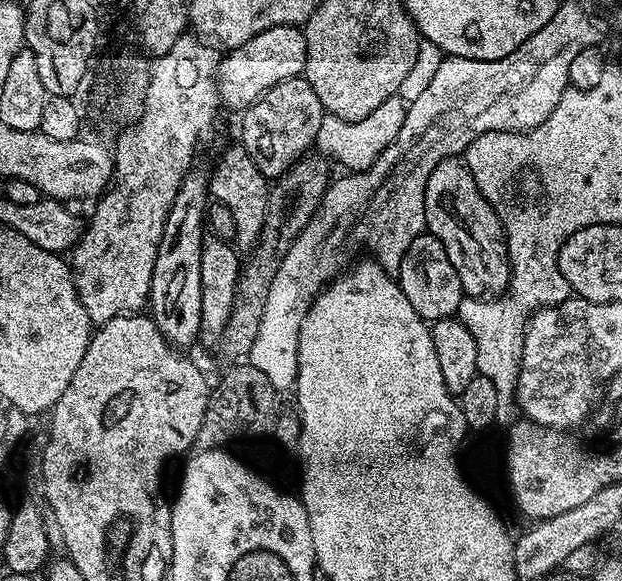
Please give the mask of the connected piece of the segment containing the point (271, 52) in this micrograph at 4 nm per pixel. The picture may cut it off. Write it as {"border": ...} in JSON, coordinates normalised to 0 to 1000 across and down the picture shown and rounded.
{"border":[[[441,45],[400,69],[391,79],[376,81],[370,90],[357,95],[352,108],[352,165],[360,184],[379,193],[389,193],[405,182],[426,158],[432,158],[445,145],[466,134],[479,134],[490,117],[494,84],[490,62],[481,45]]]}

